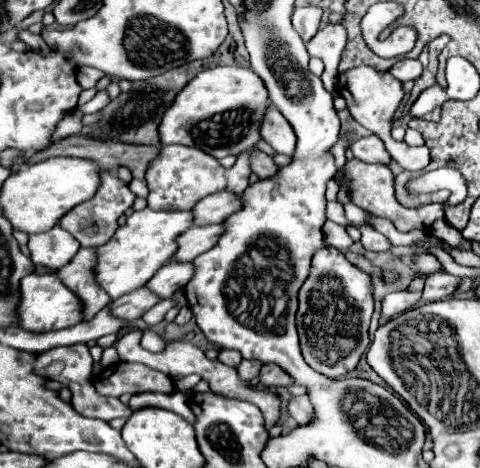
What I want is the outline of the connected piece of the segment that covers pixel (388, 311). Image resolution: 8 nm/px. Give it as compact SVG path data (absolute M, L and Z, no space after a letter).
M403 289L403 291L389 293L389 295L383 299L381 315L383 315L383 319L393 319L393 317L405 313L407 309L415 307L419 301L421 301L421 291Z

